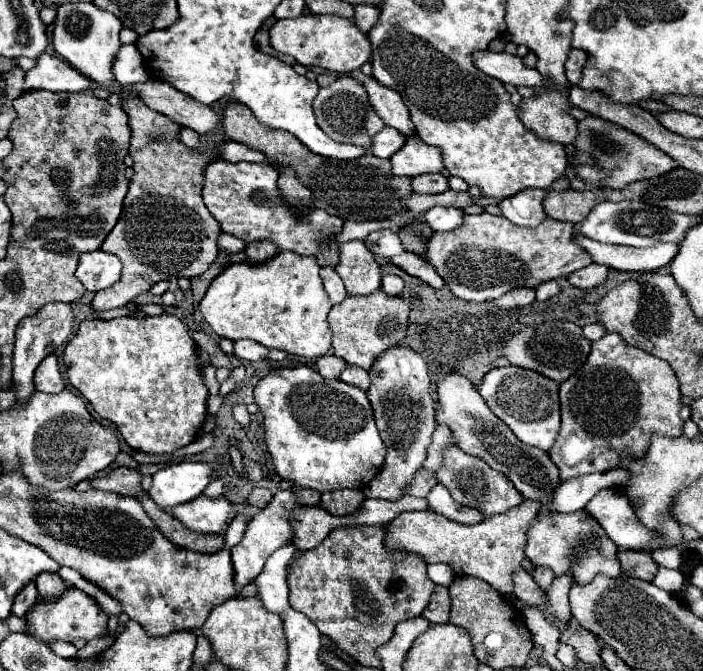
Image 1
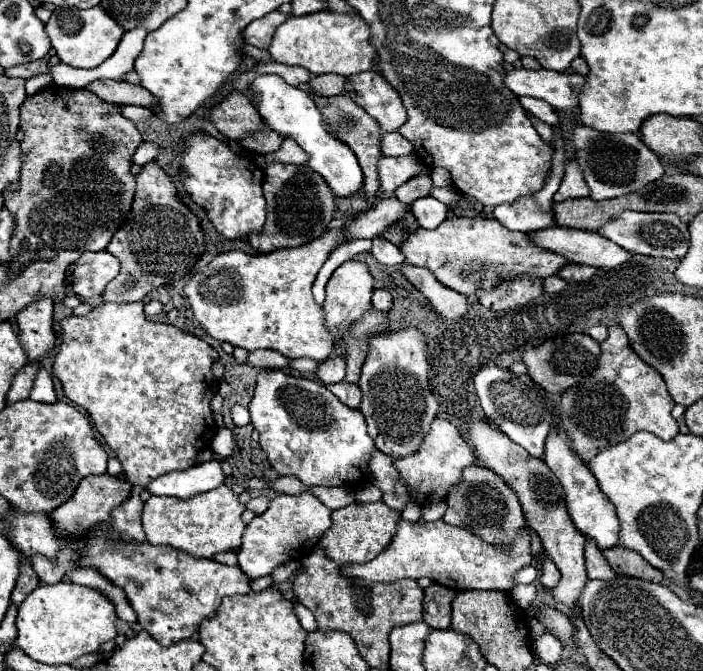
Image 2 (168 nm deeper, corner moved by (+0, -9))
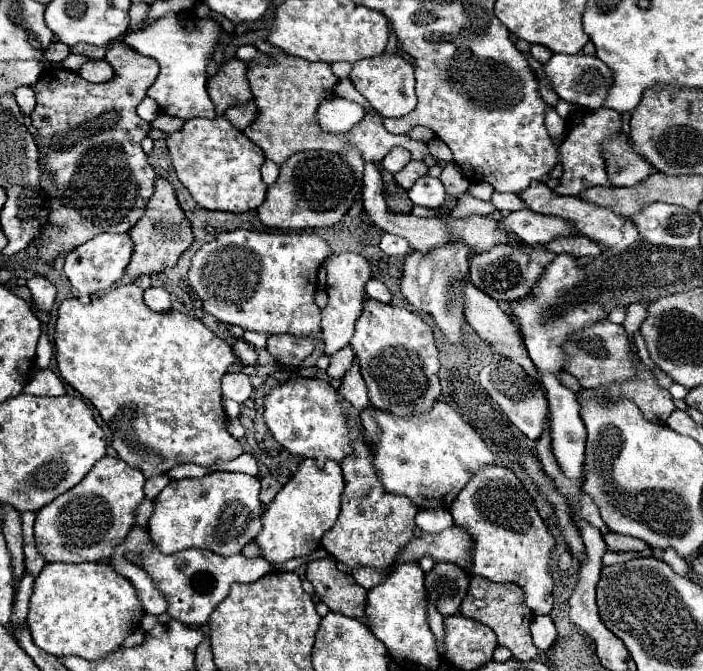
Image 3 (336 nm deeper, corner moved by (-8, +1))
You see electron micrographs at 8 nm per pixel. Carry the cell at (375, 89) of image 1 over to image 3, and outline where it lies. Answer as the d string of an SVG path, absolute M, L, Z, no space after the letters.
M377 55L371 59L361 59L353 63L353 71L349 75L355 89L369 101L369 105L381 115L381 117L403 117L409 111L415 109L417 97L415 97L415 77L413 67L401 57L401 55Z

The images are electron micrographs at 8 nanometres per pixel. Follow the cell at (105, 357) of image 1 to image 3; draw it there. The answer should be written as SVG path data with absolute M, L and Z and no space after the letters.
M127 283L121 287L111 289L109 293L105 293L99 299L93 299L87 305L81 305L77 299L65 299L59 307L59 317L57 317L57 325L55 325L55 357L57 357L57 367L59 373L63 375L63 379L75 389L79 391L85 399L89 399L95 409L99 411L99 415L103 417L103 421L111 427L113 431L113 447L119 453L119 457L133 465L135 469L139 469L147 479L155 477L155 475L163 475L167 473L173 465L179 463L197 463L197 465L213 465L217 459L235 459L243 453L241 443L231 437L225 431L225 423L227 423L227 415L223 411L221 405L221 377L227 373L227 367L233 363L239 363L239 359L233 355L231 345L227 345L221 337L217 337L213 331L209 331L199 319L193 319L189 315L183 315L179 311L171 311L171 313L157 313L151 311L145 301L143 301L143 289L137 287L135 283Z

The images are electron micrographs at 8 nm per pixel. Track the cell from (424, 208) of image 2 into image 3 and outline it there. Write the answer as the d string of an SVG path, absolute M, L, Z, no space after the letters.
M421 177L411 189L409 189L409 199L415 205L427 207L427 209L439 209L447 201L445 187L439 179L435 177Z

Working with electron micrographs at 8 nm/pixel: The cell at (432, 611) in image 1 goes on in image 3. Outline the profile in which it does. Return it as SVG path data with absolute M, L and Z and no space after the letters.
M435 563L425 575L425 589L441 615L455 615L467 595L469 573L453 563Z

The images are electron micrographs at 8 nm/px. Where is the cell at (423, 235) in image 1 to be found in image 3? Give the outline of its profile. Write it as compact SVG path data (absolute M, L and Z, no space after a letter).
M381 171L383 175L383 181L385 181L385 201L387 201L387 207L393 211L393 213L411 213L413 209L413 203L409 201L407 197L407 191L401 189L397 183L395 183L395 177L387 171Z

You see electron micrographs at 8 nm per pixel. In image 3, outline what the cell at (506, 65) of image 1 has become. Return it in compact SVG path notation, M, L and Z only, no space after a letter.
M583 53L577 55L553 55L545 65L543 65L543 75L541 75L551 87L553 91L569 101L569 103L577 103L585 109L599 109L605 101L605 95L609 91L609 87L613 85L613 75L609 71L609 67L597 59L597 57L589 57Z

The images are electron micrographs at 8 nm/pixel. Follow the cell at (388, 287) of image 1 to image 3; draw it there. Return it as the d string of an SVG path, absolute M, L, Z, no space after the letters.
M371 279L371 281L367 283L365 291L367 291L367 295L369 295L371 299L377 299L377 301L381 301L381 303L389 303L389 301L391 301L389 289L387 289L379 279Z

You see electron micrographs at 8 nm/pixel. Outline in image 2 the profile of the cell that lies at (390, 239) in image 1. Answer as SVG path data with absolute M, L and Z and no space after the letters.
M375 237L373 239L373 247L371 247L373 257L381 263L381 265L401 265L405 261L401 249L393 243L389 243L383 237Z

